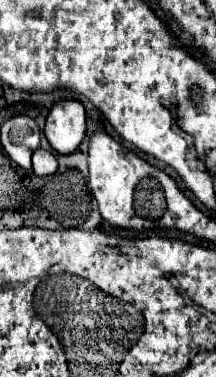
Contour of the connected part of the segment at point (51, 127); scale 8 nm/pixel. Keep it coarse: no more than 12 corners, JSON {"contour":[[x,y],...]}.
{"contour":[[57,102],[45,136],[57,154],[79,150],[87,132],[85,108]]}

